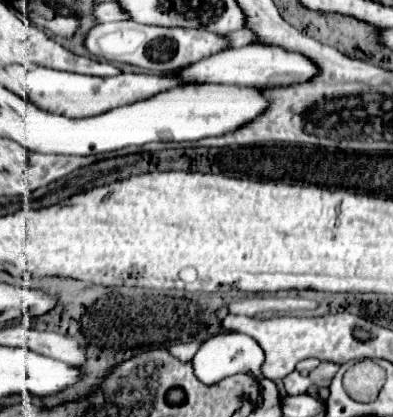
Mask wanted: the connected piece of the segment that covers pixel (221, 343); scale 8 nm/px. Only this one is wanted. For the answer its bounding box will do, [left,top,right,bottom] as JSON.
[191,332,265,386]

